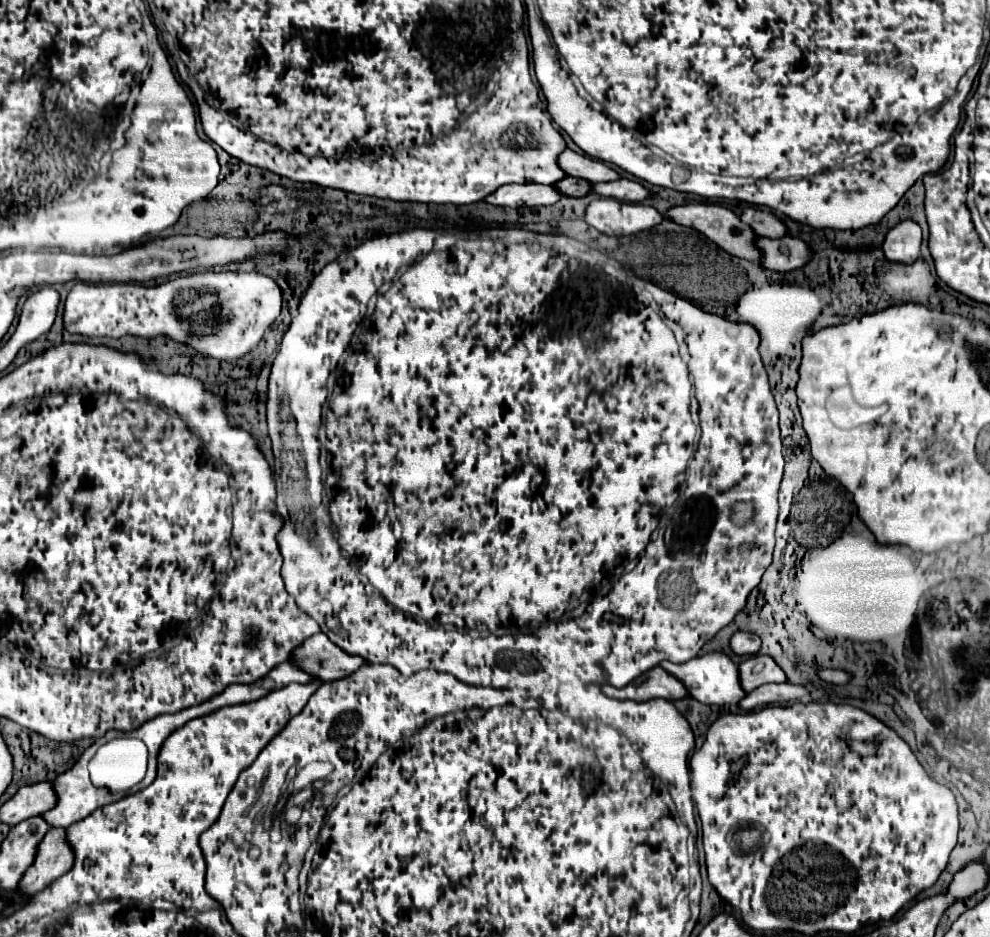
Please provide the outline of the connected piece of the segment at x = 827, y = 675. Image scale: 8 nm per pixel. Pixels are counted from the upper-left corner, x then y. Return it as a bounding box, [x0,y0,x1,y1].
[816,669,850,685]

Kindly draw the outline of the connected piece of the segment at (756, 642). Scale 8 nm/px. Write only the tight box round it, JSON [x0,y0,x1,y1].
[730,631,760,655]

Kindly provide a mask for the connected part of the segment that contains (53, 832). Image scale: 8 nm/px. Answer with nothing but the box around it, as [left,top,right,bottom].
[18,829,72,895]

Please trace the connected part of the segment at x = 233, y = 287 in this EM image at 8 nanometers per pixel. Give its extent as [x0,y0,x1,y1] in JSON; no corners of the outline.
[50,273,282,361]

